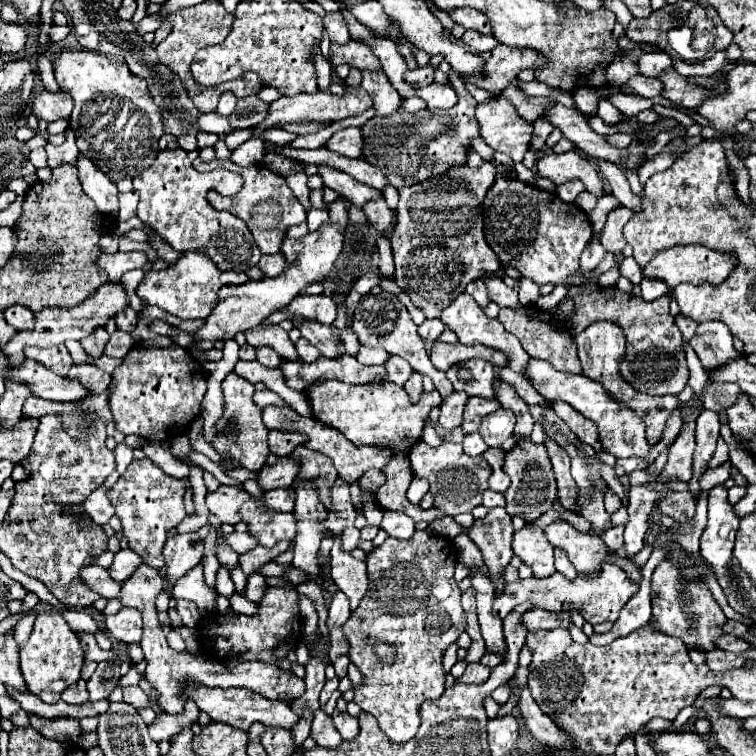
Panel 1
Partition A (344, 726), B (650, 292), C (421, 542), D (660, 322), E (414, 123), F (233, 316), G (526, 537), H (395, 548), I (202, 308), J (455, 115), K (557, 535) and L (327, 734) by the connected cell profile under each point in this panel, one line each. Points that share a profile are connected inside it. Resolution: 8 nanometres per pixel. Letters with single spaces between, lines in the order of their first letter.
A
B
C H
D
E J
F
G
I
K
L

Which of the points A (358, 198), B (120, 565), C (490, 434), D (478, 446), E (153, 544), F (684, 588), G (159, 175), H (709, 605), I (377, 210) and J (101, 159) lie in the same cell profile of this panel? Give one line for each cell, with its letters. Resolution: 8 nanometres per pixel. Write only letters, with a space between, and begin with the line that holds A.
A
B
C
D
E
F H
G
I
J

